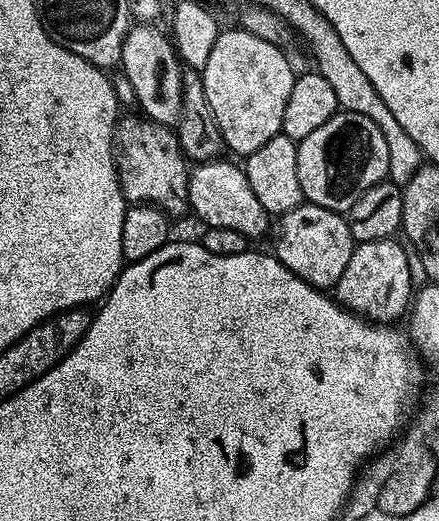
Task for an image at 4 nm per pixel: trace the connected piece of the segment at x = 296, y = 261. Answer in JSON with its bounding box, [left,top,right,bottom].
[272,202,356,289]

